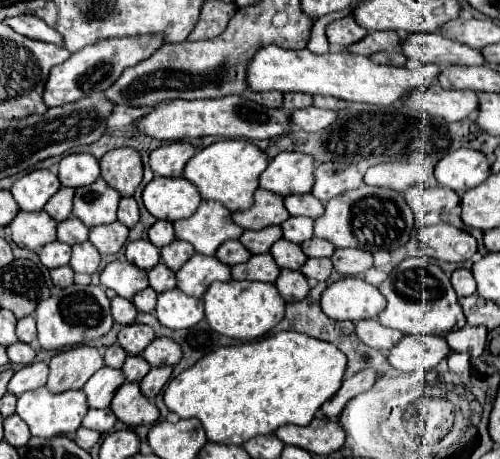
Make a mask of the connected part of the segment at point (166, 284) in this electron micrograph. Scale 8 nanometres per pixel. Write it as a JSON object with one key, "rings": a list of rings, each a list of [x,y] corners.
{"rings":[[[157,263],[151,271],[149,271],[149,285],[157,291],[157,293],[163,293],[163,291],[169,291],[177,285],[175,281],[175,273],[165,265],[165,263]]]}

